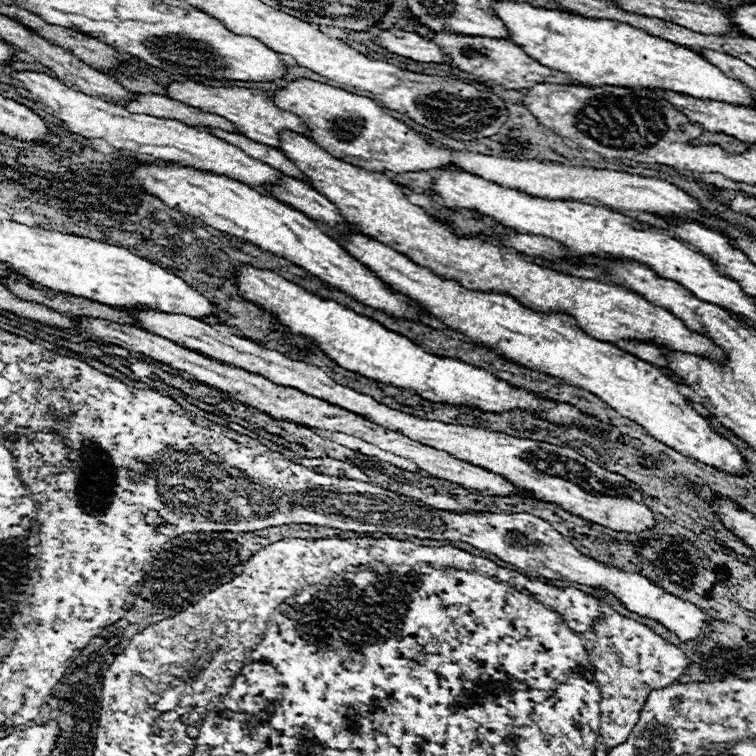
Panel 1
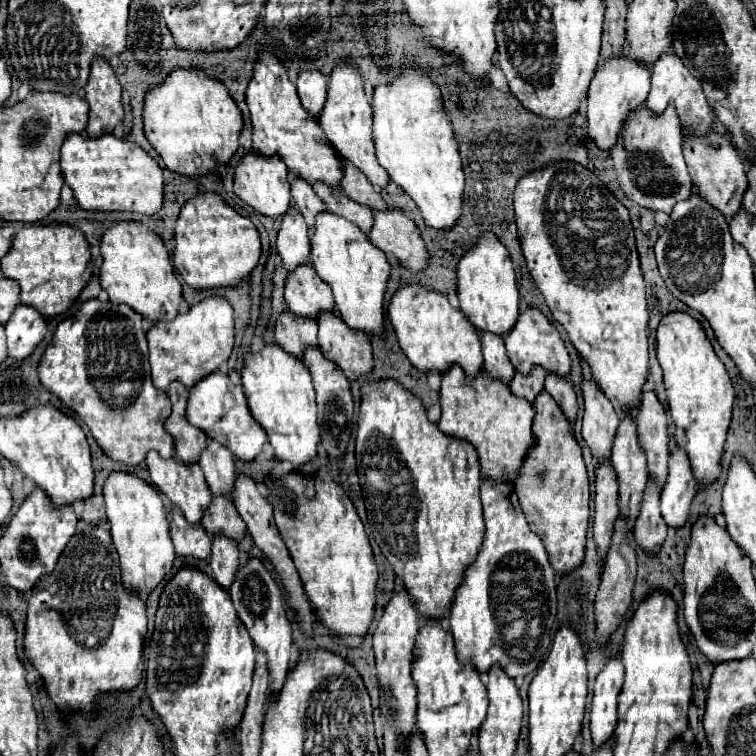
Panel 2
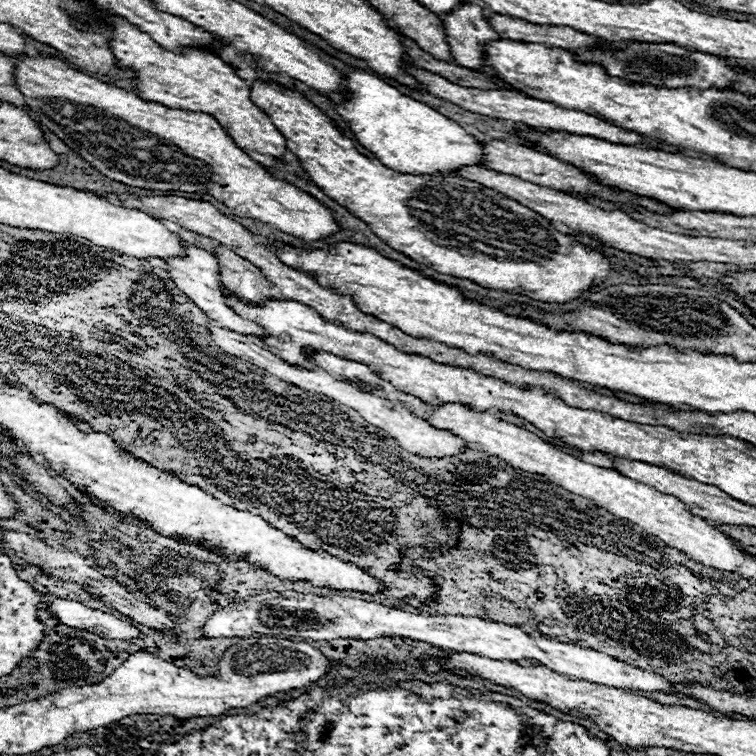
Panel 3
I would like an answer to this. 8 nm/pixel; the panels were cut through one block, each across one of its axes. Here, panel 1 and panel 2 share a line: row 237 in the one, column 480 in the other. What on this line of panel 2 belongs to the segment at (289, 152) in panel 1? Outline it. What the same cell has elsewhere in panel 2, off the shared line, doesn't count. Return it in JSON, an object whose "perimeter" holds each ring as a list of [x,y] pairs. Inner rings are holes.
{"perimeter":[[[452,364],[442,374],[440,406],[440,430],[474,444],[480,456],[482,476],[498,482],[512,482],[516,470],[522,464],[522,458],[526,456],[526,450],[530,448],[530,442],[534,440],[532,404],[526,402],[526,398],[514,396],[508,384],[504,384],[498,378],[492,378],[486,370],[480,370],[474,378],[470,378],[462,370],[462,366]]]}

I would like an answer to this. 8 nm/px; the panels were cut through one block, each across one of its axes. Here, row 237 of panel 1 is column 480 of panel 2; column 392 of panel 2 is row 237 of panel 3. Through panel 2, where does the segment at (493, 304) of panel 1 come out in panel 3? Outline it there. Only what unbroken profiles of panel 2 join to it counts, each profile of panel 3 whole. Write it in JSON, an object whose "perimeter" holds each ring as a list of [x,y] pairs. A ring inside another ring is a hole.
{"perimeter":[[[52,56],[16,58],[16,84],[36,120],[110,180],[146,190],[210,194],[236,216],[258,218],[308,244],[340,230],[326,206],[308,192],[274,178],[244,154],[210,114],[146,102],[134,92],[72,70]]]}

